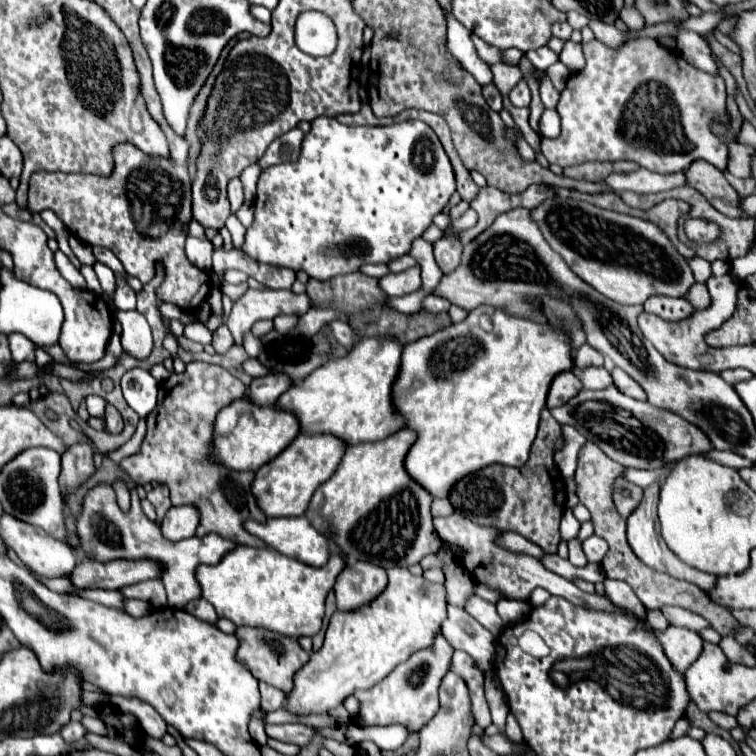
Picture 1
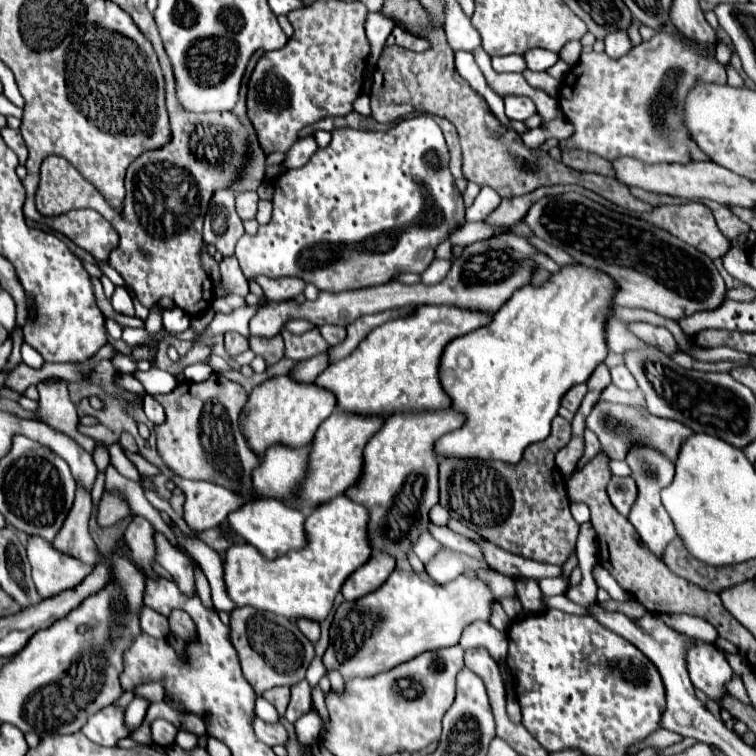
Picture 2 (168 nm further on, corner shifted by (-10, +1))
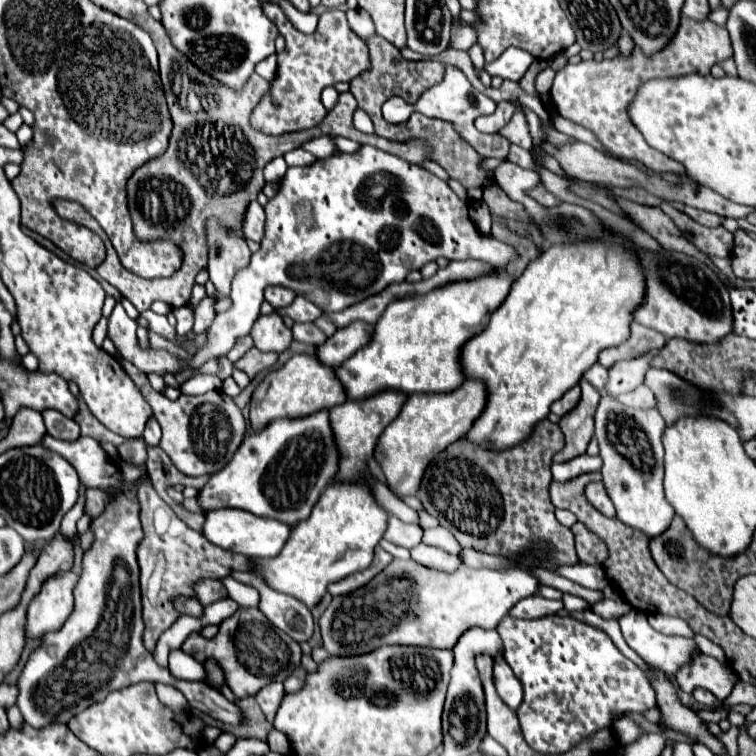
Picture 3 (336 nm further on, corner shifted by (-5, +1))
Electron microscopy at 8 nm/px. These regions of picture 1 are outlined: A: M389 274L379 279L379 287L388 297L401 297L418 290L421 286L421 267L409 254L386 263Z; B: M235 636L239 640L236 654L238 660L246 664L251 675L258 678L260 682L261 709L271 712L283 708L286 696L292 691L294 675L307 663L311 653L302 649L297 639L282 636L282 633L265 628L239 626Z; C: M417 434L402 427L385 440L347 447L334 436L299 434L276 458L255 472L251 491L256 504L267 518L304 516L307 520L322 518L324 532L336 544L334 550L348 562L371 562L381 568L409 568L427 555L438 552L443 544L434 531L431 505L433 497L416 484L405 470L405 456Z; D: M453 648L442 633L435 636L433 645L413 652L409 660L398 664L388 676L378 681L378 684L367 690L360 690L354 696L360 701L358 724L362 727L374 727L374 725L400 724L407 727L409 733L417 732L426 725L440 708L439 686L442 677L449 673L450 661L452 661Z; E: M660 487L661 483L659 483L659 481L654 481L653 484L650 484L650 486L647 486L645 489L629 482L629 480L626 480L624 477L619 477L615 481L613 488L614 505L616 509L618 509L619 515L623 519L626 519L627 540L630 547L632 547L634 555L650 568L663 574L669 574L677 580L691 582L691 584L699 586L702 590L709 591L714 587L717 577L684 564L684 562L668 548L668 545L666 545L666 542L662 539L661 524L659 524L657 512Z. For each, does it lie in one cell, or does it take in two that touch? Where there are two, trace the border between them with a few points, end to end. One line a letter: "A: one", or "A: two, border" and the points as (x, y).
A: two, border (417, 266), (403, 270), (389, 273)
B: two, border (260, 682), (270, 683), (286, 695)
C: two, border (347, 447), (334, 471), (313, 492), (303, 515)
D: one
E: two, border (644, 489), (641, 501), (626, 519)

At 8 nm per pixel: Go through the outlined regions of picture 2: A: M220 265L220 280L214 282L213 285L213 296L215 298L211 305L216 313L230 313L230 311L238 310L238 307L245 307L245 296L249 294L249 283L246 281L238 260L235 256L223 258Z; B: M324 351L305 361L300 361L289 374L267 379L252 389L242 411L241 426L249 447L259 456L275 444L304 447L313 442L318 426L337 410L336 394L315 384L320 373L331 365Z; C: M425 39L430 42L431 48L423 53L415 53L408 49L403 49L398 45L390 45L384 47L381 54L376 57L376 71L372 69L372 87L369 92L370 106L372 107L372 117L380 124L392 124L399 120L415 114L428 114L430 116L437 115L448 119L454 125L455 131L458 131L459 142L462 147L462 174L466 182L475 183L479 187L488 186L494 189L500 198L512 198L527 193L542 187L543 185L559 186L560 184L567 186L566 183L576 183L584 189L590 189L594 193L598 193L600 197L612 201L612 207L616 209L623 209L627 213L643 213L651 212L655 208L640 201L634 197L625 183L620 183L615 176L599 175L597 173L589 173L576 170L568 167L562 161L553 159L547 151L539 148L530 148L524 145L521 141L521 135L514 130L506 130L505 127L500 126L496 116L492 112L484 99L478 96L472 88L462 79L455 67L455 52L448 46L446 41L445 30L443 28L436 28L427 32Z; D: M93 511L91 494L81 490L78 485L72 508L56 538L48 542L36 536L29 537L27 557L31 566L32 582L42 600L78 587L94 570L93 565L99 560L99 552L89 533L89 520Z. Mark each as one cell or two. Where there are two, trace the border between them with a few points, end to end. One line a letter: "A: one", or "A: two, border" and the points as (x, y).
A: two, border (244, 297), (230, 294), (215, 298)
B: two, border (288, 374), (300, 382), (314, 382)
C: one
D: two, border (52, 542), (51, 544), (62, 553), (74, 556), (92, 565)

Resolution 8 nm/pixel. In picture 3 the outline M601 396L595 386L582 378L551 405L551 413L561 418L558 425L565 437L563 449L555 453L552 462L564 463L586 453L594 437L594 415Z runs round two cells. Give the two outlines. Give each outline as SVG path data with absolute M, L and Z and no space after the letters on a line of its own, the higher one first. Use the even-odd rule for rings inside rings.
M582 378L578 383L582 389L579 403L558 422L563 431L565 443L563 449L552 458L552 462L564 463L577 456L584 455L591 438L594 437L594 415L601 399L601 392Z
M579 384L575 385L575 387L572 387L571 389L568 389L558 401L555 401L555 403L551 405L551 413L558 415L558 417L563 417L577 406L581 394L582 389Z

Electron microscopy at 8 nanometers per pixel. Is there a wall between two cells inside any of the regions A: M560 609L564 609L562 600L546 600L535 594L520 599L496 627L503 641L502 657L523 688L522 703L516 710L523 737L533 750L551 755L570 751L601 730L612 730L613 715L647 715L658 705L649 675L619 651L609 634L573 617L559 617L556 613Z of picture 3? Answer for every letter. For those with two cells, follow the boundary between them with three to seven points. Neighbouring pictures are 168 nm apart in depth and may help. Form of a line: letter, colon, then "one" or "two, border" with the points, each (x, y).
A: two, border (555, 614), (544, 614), (536, 618), (525, 619), (508, 616)

